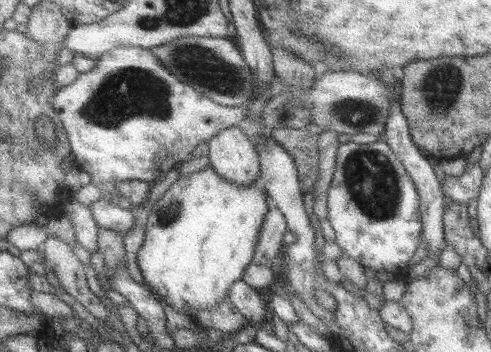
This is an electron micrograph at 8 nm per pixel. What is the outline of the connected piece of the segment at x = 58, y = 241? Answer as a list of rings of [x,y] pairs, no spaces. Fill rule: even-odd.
[[[56,235],[49,236],[45,243],[45,256],[59,277],[61,285],[98,319],[109,322],[111,310],[107,309],[107,304],[103,304],[103,300],[91,291],[87,267],[77,257],[71,244]]]

